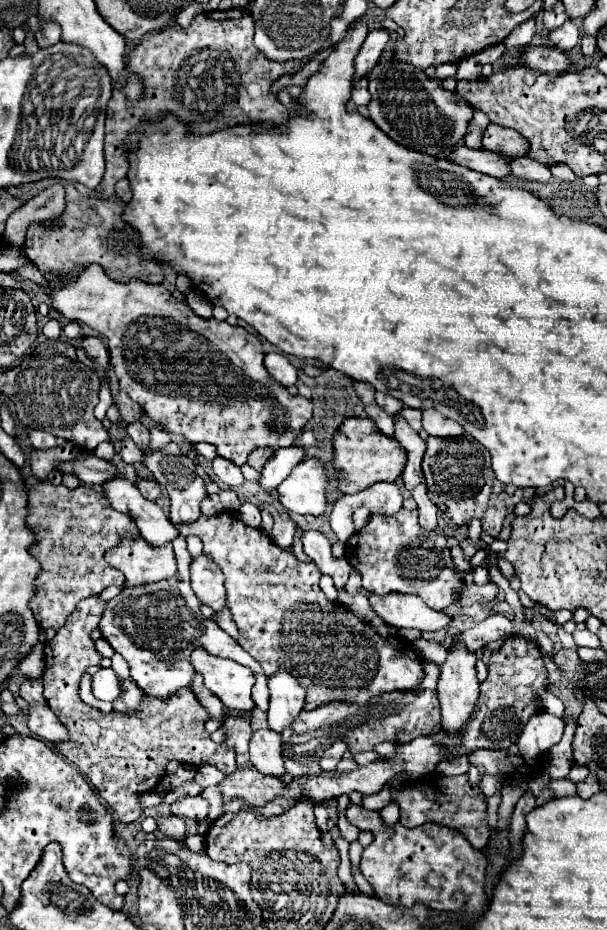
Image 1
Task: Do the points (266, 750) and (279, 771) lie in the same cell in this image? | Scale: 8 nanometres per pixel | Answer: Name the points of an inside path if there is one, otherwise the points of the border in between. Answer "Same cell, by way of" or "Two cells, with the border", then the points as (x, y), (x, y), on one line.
Same cell, by way of (272, 761)

